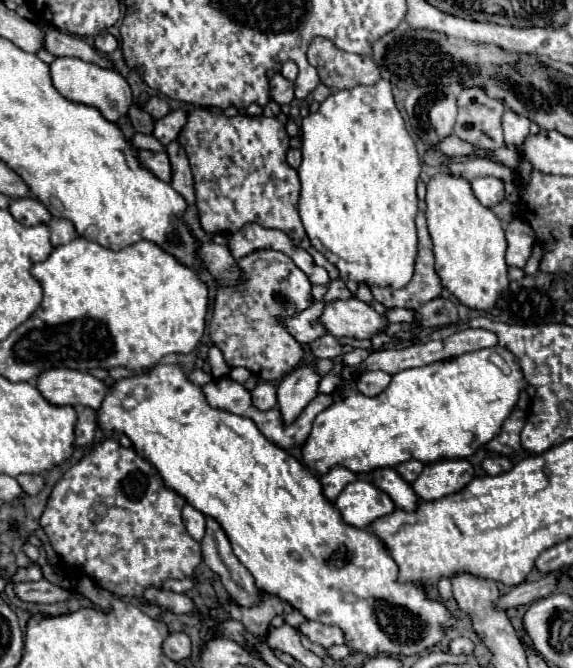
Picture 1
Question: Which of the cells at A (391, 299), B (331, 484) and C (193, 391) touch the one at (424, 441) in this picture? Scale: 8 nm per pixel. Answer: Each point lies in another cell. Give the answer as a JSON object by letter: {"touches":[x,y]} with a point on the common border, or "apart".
{"A":"apart","B":{"touches":[338,464]},"C":{"touches":[309,469]}}

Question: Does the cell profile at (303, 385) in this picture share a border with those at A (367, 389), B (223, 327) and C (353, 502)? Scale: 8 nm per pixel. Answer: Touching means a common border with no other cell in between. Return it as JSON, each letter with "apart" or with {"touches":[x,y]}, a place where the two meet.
{"A":"apart","B":{"touches":[289,372]},"C":"apart"}

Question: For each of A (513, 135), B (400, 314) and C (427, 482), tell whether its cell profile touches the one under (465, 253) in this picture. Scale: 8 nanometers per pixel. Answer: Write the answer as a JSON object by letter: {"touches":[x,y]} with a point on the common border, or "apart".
{"A":"apart","B":"apart","C":"apart"}

